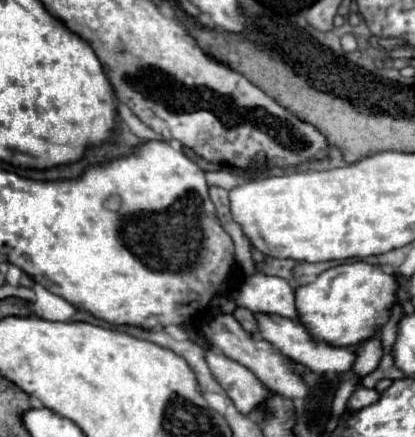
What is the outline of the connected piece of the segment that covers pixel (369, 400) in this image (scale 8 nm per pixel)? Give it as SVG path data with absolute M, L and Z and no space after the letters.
M358 385L358 389L352 393L352 397L348 399L348 409L352 409L352 411L358 411L358 409L362 409L362 407L368 407L368 405L372 405L372 403L376 403L376 399L380 399L380 391L376 391L376 389L366 389L366 387L362 387L362 385Z

